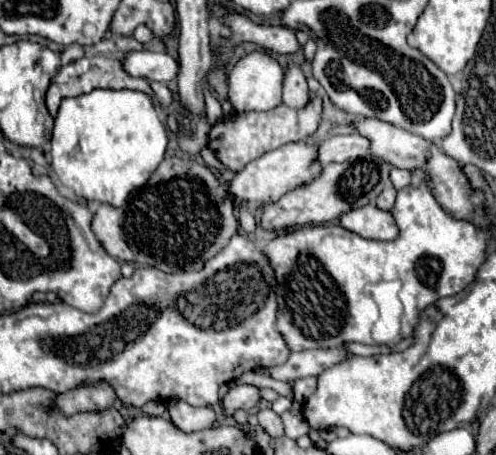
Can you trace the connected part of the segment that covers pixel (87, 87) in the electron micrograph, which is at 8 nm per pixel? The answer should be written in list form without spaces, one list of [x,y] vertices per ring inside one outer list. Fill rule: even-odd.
[[[95,55],[95,57],[77,59],[77,61],[73,61],[73,63],[61,67],[61,71],[51,79],[51,85],[49,85],[49,91],[47,91],[47,99],[45,99],[47,109],[49,109],[49,113],[55,117],[61,99],[65,99],[65,97],[79,97],[79,95],[89,93],[89,91],[93,91],[93,89],[135,89],[135,91],[143,91],[143,93],[147,93],[149,97],[153,97],[153,91],[151,91],[147,79],[127,75],[123,63],[117,61],[117,59],[109,59],[109,57]]]

